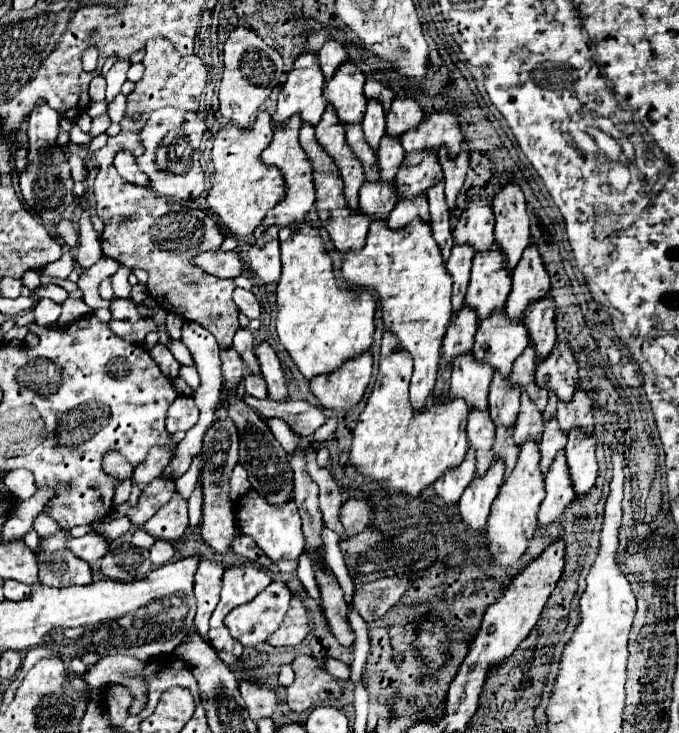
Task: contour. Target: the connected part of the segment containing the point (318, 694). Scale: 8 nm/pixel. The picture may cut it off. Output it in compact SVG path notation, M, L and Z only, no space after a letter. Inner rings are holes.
M296 657L292 661L292 669L296 673L296 679L286 687L286 703L294 713L314 709L330 699L340 699L340 683L324 667L320 667L314 657ZM320 683L324 683L324 687L320 687Z

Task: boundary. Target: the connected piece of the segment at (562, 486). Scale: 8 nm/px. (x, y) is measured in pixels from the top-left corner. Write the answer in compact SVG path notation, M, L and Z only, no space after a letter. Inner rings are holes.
M560 449L550 465L550 471L546 473L546 499L538 511L540 525L556 521L574 497L576 493L572 493L572 479L568 479L568 463L564 463L564 449Z

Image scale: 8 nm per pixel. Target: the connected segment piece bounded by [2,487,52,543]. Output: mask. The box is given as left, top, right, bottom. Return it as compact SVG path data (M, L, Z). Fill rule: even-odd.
M46 487L44 489L38 489L34 497L30 497L28 501L22 501L18 503L6 523L4 523L4 543L6 541L12 541L12 539L22 539L26 535L26 531L32 529L32 523L34 523L34 517L42 511L42 507L52 499L52 491L48 491Z

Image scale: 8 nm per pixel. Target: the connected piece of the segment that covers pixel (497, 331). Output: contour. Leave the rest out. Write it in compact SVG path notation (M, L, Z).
M496 311L492 319L484 319L476 331L476 343L472 347L478 361L490 363L500 369L504 377L510 375L514 359L528 347L528 331L524 331L524 321L508 323L504 311Z

